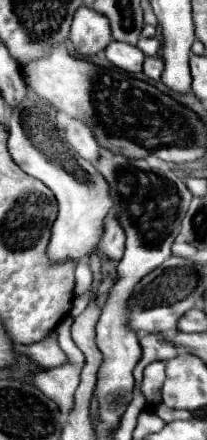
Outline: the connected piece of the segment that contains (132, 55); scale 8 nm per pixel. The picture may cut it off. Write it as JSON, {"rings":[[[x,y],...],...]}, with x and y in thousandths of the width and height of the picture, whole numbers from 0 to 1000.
{"rings":[[[536,95],[507,109],[507,123],[536,145],[556,145],[604,164],[681,164],[681,150],[700,136],[691,118],[662,105],[633,105],[614,95]]]}

